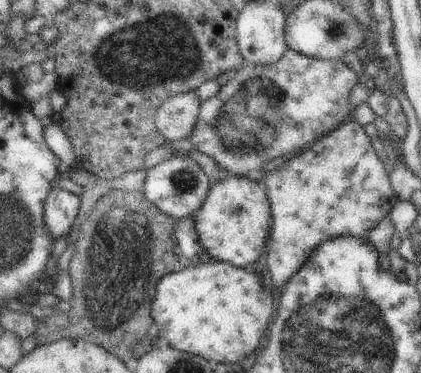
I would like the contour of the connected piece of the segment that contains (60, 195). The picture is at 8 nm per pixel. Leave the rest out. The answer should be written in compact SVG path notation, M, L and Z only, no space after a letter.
M56 187L49 195L45 207L45 221L56 241L69 235L74 229L75 221L81 215L82 197Z

